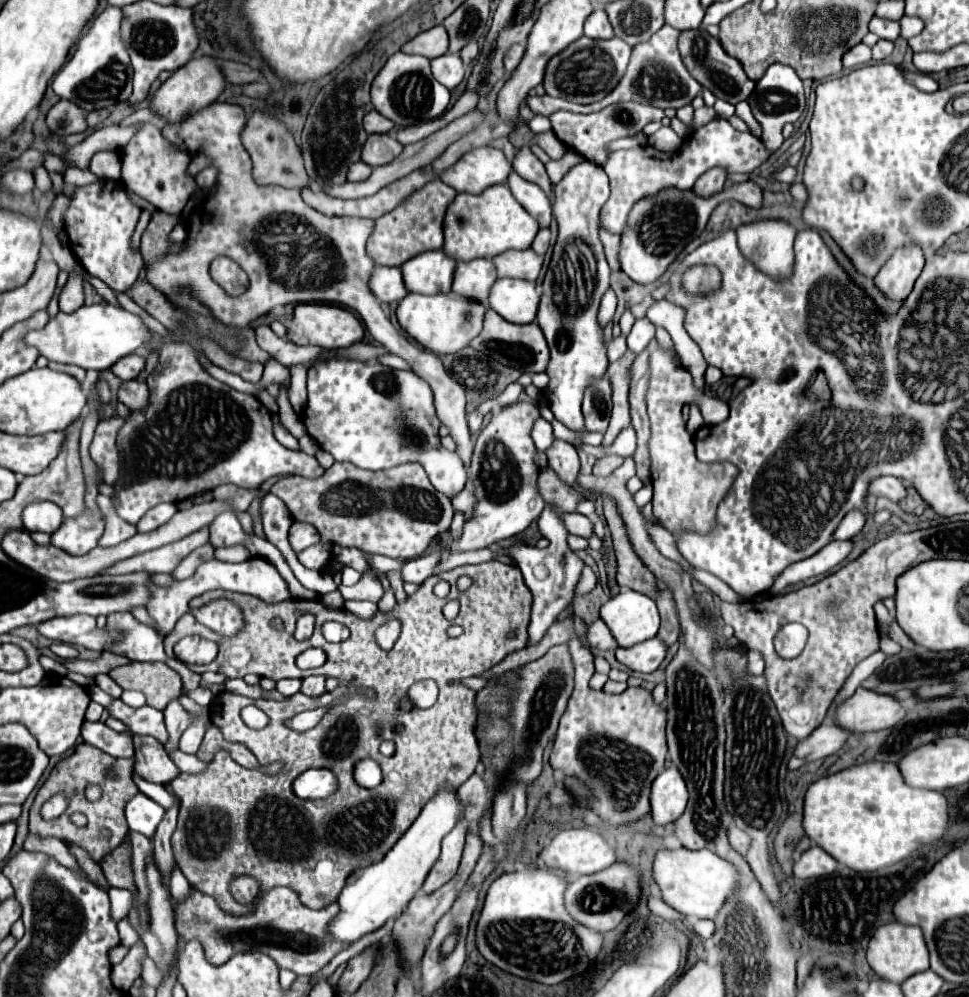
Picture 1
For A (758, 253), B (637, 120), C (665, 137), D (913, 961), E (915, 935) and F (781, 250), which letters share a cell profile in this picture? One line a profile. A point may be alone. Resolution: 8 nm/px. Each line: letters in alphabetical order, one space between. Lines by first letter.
A F
B
C
D E

